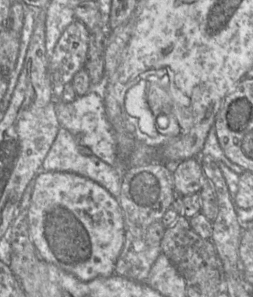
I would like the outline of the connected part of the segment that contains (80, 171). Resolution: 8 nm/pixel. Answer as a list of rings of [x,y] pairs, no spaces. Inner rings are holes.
[[[60,127],[50,150],[42,162],[40,171],[70,172],[89,178],[104,187],[111,195],[119,200],[121,178],[126,168],[125,165],[120,168],[112,167],[94,154],[91,156],[81,154],[79,144],[74,136],[67,129]]]

